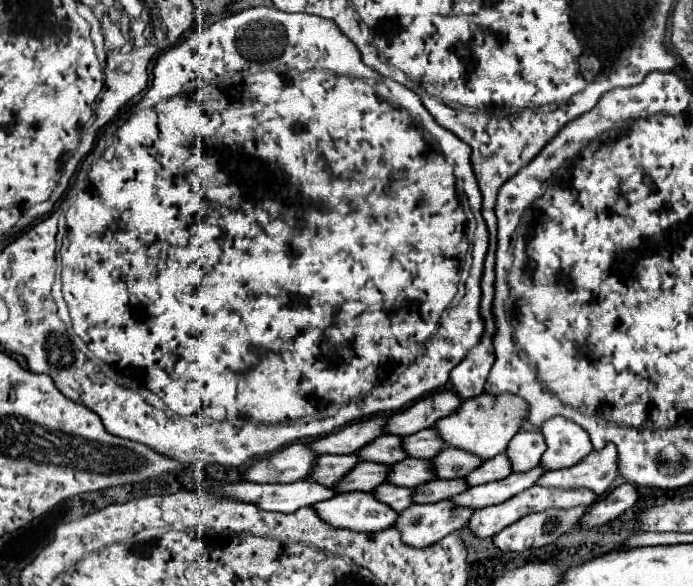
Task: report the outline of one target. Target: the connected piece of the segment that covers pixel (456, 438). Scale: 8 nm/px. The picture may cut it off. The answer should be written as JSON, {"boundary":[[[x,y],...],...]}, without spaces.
{"boundary":[[[482,393],[474,399],[462,401],[460,409],[454,411],[452,415],[442,417],[434,429],[438,431],[438,437],[456,449],[468,451],[478,455],[480,459],[492,459],[498,453],[504,453],[510,439],[518,433],[522,419],[528,413],[528,405],[526,401],[522,401],[520,397],[514,395],[488,395]]]}

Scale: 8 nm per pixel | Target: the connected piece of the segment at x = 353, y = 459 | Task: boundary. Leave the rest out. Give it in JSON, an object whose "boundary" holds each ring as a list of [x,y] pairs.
{"boundary":[[[318,455],[314,471],[310,471],[310,481],[334,487],[334,483],[338,483],[358,461],[356,455]]]}

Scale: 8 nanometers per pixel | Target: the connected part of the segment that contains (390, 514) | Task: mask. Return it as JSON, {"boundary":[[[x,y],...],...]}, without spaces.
{"boundary":[[[338,493],[334,499],[314,503],[312,509],[318,517],[336,529],[350,529],[362,533],[374,533],[390,527],[398,513],[380,503],[372,493]]]}

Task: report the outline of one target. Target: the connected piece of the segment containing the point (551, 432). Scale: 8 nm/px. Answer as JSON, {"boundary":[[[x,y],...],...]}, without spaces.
{"boundary":[[[552,417],[540,427],[540,431],[548,447],[542,455],[542,467],[546,469],[572,467],[592,451],[588,433],[568,419]]]}

